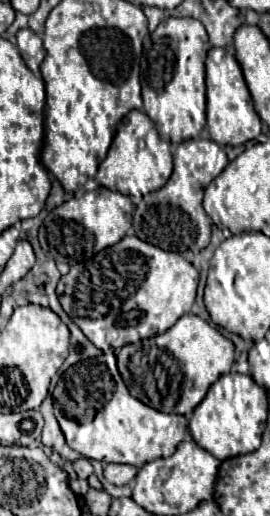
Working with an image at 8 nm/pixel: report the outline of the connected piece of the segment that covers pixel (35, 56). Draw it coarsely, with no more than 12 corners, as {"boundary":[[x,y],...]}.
{"boundary":[[29,28],[17,32],[17,48],[29,70],[39,76],[45,58],[41,36]]}

